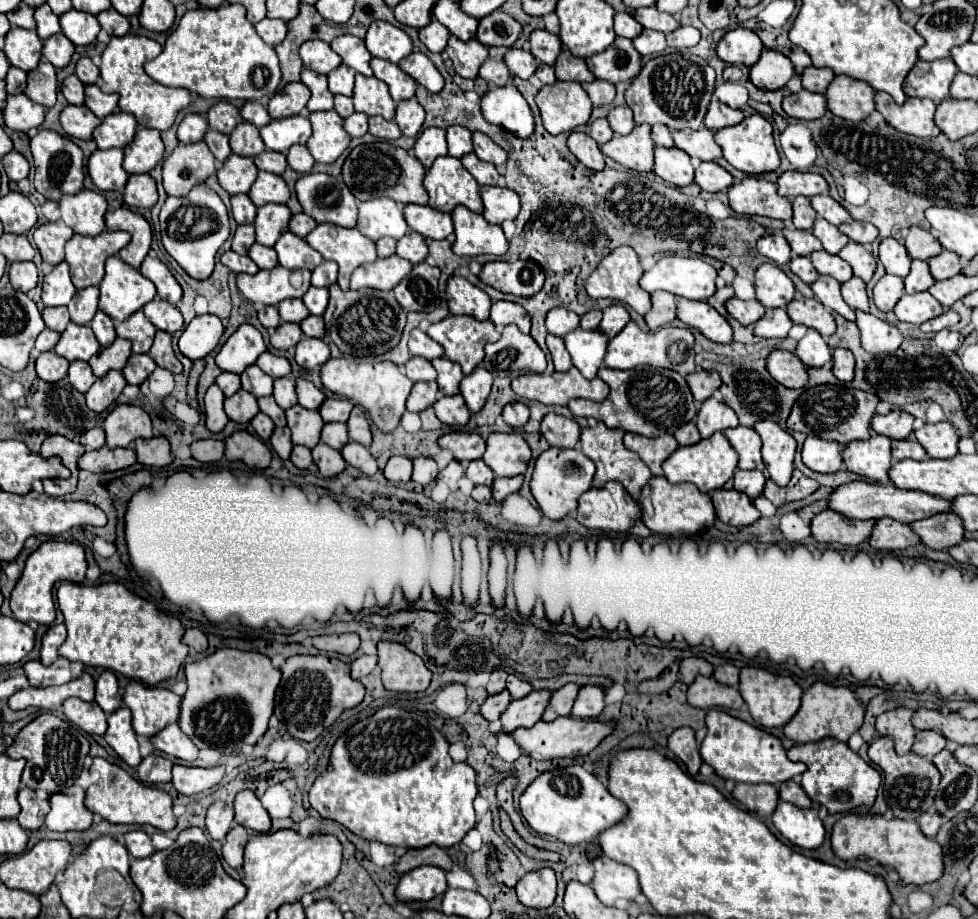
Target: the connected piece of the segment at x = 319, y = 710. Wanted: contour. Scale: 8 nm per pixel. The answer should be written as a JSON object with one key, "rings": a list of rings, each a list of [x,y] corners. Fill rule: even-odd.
{"rings":[[[295,655],[281,665],[281,683],[275,693],[275,717],[287,727],[289,735],[299,741],[313,741],[329,727],[345,709],[363,701],[365,687],[355,681],[369,675],[377,667],[377,655],[361,655],[349,665],[327,655]]]}

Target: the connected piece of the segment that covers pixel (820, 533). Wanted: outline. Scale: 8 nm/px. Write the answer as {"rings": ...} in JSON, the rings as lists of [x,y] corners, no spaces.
{"rings":[[[823,511],[815,515],[811,523],[811,533],[819,543],[843,543],[843,545],[861,545],[871,537],[875,521],[851,521],[837,511]]]}

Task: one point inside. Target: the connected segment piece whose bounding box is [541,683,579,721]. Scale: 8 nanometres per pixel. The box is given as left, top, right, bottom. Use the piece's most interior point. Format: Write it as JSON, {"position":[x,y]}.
{"position":[561,702]}

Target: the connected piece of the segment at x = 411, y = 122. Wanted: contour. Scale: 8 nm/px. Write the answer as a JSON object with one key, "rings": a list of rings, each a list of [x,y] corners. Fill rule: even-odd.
{"rings":[[[407,99],[397,105],[395,123],[399,125],[401,133],[407,137],[417,137],[421,131],[421,125],[425,121],[425,109],[419,105],[417,99]]]}

